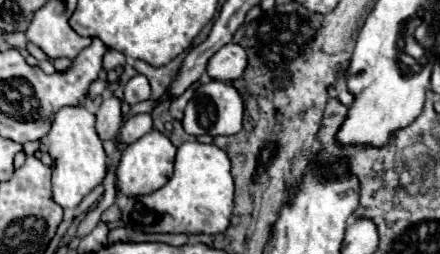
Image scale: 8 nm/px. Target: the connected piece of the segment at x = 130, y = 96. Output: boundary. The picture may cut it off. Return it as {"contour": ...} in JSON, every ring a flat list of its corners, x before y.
{"contour":[[136,74,126,86,124,86,124,102,128,102,130,106,132,104,138,104,142,100,148,100,150,98,150,84,148,84,148,78,142,76,142,74]]}

